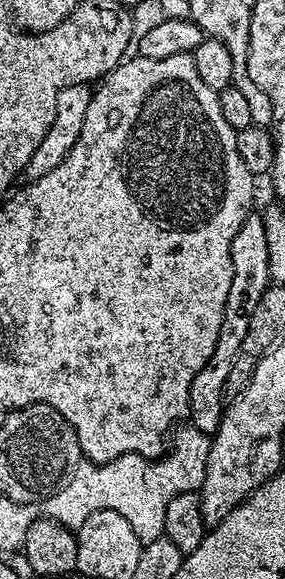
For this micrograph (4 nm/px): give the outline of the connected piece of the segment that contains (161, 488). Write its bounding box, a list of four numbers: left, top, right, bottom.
[43,422,210,545]

